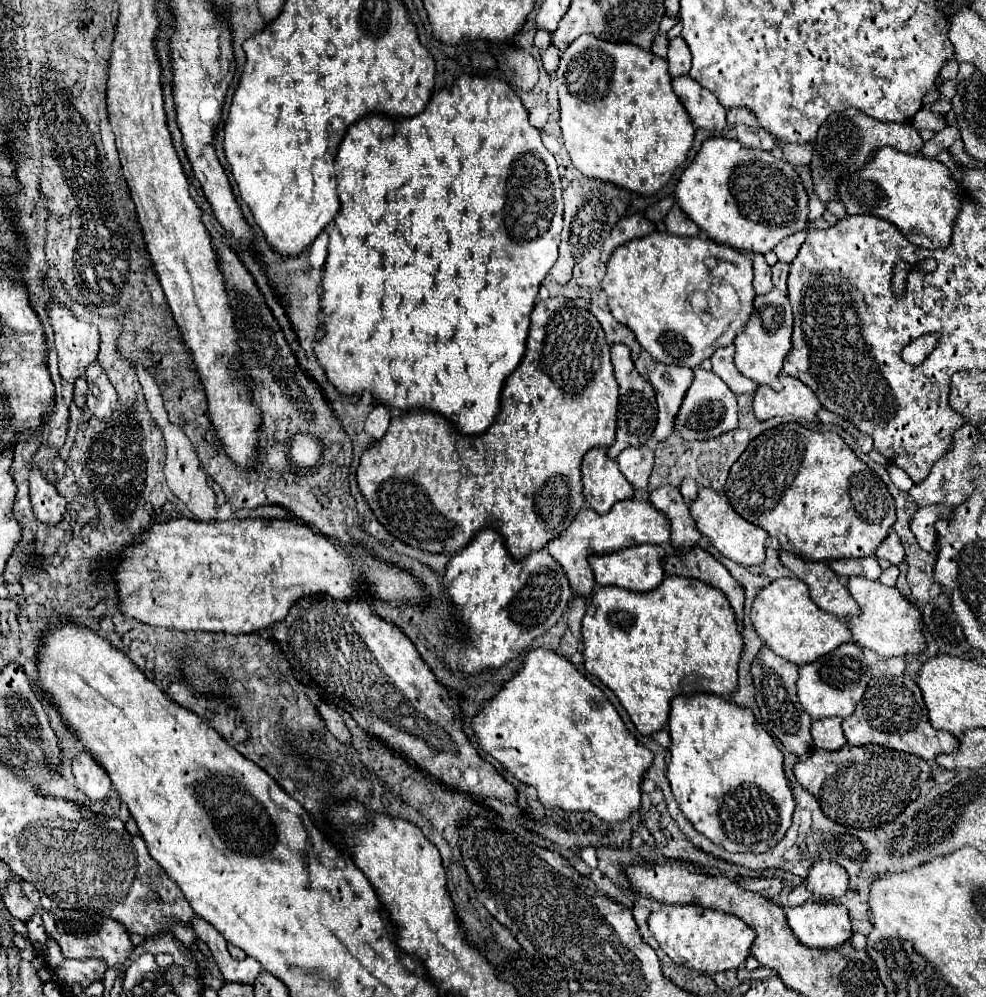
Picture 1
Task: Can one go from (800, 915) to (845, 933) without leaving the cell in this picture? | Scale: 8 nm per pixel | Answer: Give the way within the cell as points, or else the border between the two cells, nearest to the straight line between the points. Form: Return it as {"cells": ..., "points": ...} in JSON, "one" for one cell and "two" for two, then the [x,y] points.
{"cells":"one","points":[[815,920],[834,929]]}

